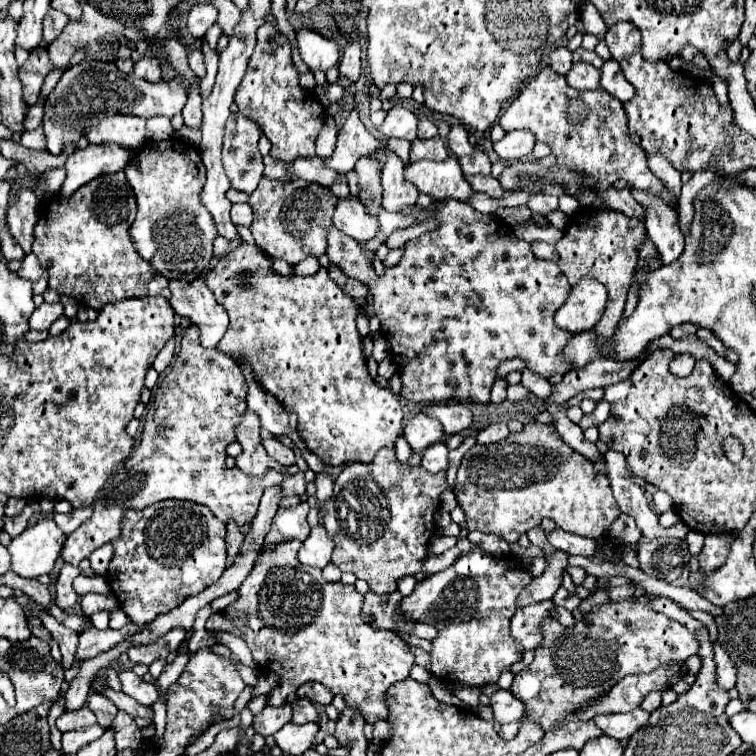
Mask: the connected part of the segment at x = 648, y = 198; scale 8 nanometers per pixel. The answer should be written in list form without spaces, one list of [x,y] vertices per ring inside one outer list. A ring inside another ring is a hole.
[[[630,190],[638,204],[646,206],[646,230],[650,240],[656,244],[662,262],[670,264],[674,262],[682,250],[684,250],[684,234],[678,226],[678,212],[672,206],[666,206],[662,198],[654,194],[646,194],[642,190]]]

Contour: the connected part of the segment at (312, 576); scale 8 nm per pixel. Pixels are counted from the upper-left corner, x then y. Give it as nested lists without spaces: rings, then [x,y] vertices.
[[[286,540],[274,544],[272,548],[264,548],[248,574],[248,578],[240,586],[240,598],[230,606],[230,610],[242,610],[250,616],[248,624],[242,626],[244,640],[260,666],[260,670],[274,672],[280,678],[280,684],[268,694],[268,704],[282,706],[288,694],[294,694],[304,682],[318,680],[332,694],[340,694],[350,708],[358,710],[368,724],[388,718],[386,708],[386,690],[398,682],[408,678],[410,668],[414,664],[414,656],[408,650],[408,644],[402,642],[390,630],[374,630],[364,624],[360,618],[360,608],[364,596],[356,592],[356,586],[344,586],[342,582],[324,582],[322,570],[312,566],[302,566],[298,562],[298,548],[302,542]]]

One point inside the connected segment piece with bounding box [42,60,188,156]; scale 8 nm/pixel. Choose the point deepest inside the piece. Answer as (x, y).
(92, 90)

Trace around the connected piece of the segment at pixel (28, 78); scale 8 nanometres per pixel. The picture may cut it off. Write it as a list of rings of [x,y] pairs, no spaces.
[[[40,46],[34,48],[30,52],[30,58],[26,60],[26,64],[20,68],[20,80],[24,86],[24,100],[28,106],[34,106],[38,102],[40,86],[50,70],[54,70],[54,66],[50,66],[50,56],[46,54],[46,50]]]

